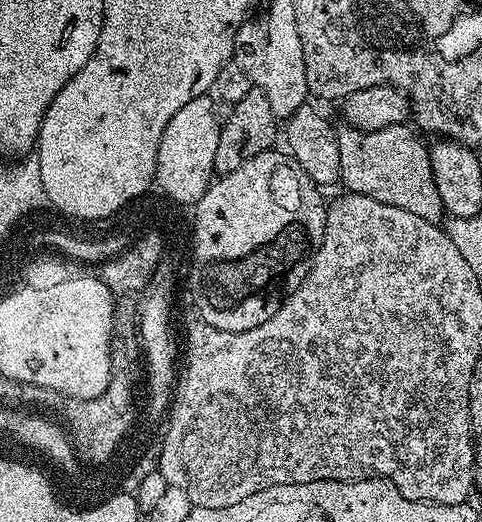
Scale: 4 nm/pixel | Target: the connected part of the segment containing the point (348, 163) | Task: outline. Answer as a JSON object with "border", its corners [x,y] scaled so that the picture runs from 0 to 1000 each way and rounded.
{"border":[[[830,236],[776,251],[747,251],[722,239],[710,245],[699,251],[705,349],[718,351],[726,368],[844,400],[861,408],[861,416],[878,416],[878,423],[917,425],[915,412],[921,414],[925,402],[902,354],[890,282],[873,276],[876,261],[855,241]]]}

